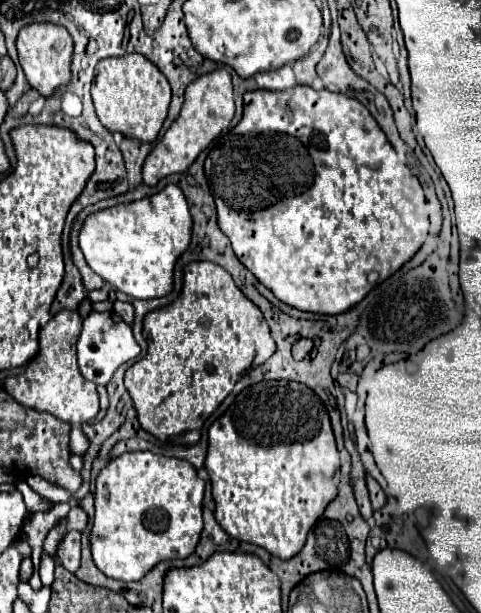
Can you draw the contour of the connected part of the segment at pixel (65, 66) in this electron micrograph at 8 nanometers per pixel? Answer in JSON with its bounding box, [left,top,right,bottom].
[16,22,72,96]

